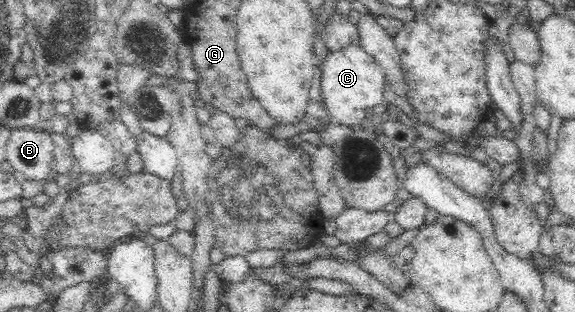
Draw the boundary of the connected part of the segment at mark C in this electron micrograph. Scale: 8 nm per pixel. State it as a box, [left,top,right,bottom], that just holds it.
[321,46,384,128]

